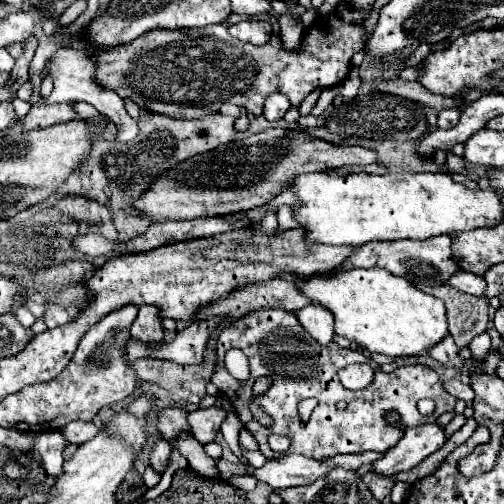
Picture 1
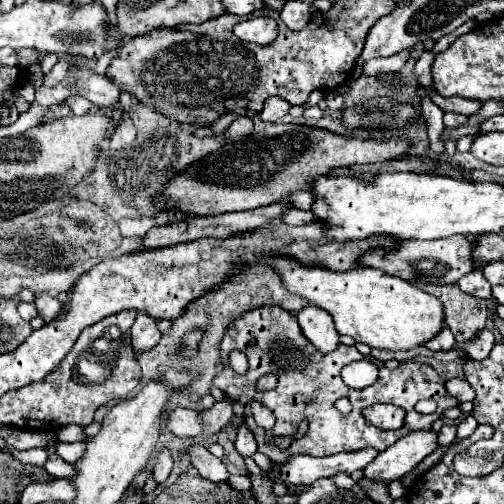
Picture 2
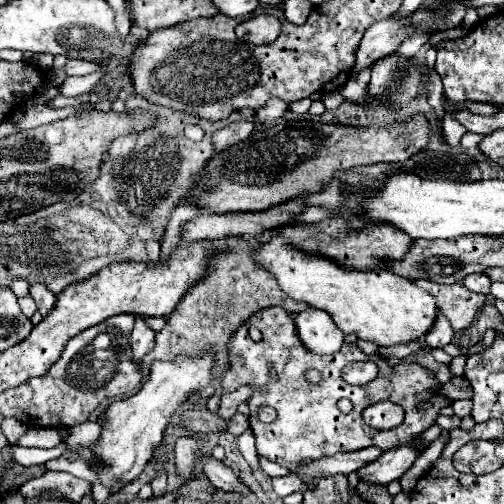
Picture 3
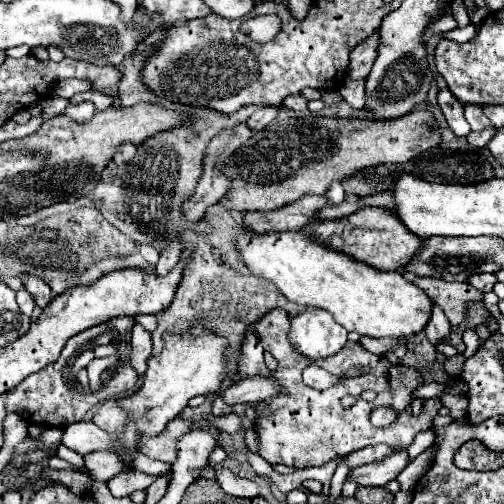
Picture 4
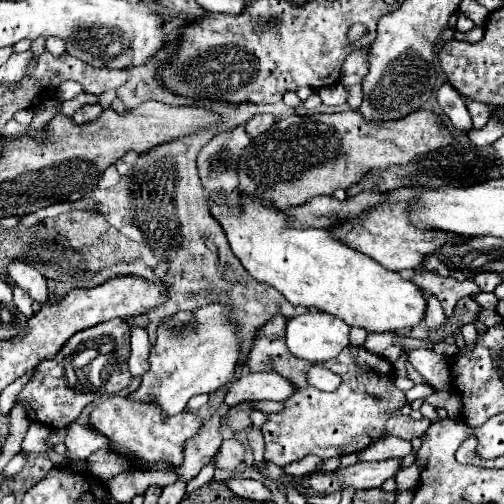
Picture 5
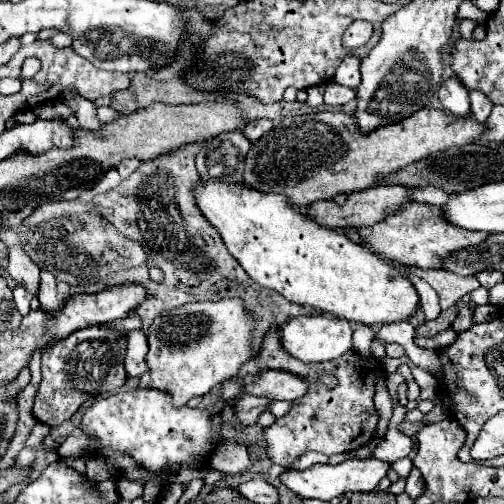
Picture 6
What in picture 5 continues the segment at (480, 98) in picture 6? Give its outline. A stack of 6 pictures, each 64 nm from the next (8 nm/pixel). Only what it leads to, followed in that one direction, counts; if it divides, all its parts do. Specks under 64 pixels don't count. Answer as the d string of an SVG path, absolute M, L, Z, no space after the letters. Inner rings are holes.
M466 100L468 104L468 110L470 110L470 116L472 116L472 122L474 122L474 128L482 128L486 126L490 114L492 114L492 108L488 104L480 104L478 100Z

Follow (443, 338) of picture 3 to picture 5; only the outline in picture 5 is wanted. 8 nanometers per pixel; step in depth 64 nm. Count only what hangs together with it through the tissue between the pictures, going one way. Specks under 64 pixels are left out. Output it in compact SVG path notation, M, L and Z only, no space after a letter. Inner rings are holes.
M422 292L426 298L426 312L424 312L424 320L428 324L428 330L434 330L438 326L442 326L444 322L444 310L440 306L440 302L436 300L436 296L432 296L432 292Z

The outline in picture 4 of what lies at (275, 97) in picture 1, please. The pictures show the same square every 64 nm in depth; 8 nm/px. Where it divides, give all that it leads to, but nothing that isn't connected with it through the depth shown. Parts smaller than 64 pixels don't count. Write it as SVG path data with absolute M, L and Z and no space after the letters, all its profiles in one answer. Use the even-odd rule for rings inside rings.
M262 108L258 112L254 112L250 118L248 118L248 128L250 130L262 130L264 126L268 126L274 118L278 116L278 110L276 108Z

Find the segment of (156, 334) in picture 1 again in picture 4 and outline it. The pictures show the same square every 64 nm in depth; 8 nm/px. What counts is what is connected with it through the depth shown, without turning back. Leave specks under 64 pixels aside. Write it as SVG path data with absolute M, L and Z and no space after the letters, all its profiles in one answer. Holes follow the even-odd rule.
M134 324L132 328L132 354L130 354L130 362L134 366L134 370L142 376L146 372L146 362L152 354L152 340L150 340L150 332L144 330L140 324Z

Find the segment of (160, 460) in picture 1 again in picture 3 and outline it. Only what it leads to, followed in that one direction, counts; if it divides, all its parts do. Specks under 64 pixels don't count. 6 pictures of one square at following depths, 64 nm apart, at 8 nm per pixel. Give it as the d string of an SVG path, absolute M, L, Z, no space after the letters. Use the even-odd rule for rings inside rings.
M160 470L156 478L150 482L150 486L152 486L152 498L160 498L166 492L166 472Z

